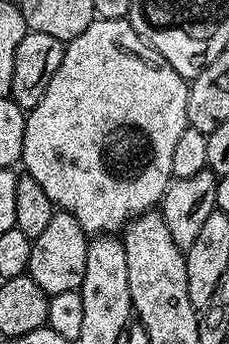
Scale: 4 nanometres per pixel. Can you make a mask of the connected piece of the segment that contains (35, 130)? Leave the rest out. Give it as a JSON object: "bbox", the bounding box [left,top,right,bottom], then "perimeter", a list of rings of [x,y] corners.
{"bbox":[20,19,189,235],"perimeter":[[[95,19],[87,27],[87,31],[83,31],[83,35],[79,35],[74,41],[66,44],[63,63],[59,63],[59,71],[55,71],[55,75],[51,75],[51,83],[47,83],[47,91],[43,91],[43,99],[39,99],[39,103],[34,109],[28,110],[27,131],[23,135],[23,155],[20,164],[25,165],[24,172],[28,177],[35,179],[35,183],[39,183],[39,187],[43,187],[47,199],[51,199],[53,206],[58,210],[72,213],[79,223],[79,227],[83,227],[83,231],[87,235],[116,234],[118,231],[124,230],[132,218],[141,213],[150,212],[167,191],[173,177],[171,159],[175,156],[175,142],[179,139],[179,135],[183,135],[183,131],[189,128],[188,94],[189,87],[186,78],[181,77],[179,71],[175,71],[175,67],[171,67],[171,63],[167,63],[167,59],[163,59],[163,55],[159,55],[159,51],[155,51],[155,47],[148,45],[128,20],[102,21]]]}

